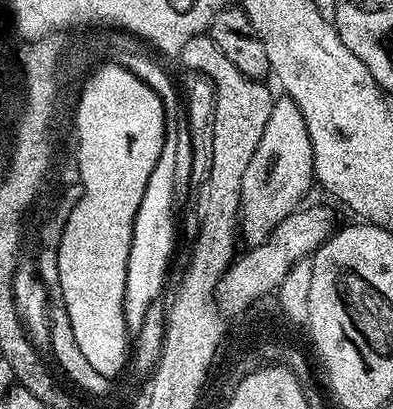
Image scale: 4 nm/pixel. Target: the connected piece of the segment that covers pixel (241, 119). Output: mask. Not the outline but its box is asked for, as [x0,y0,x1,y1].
[178,33,274,287]

